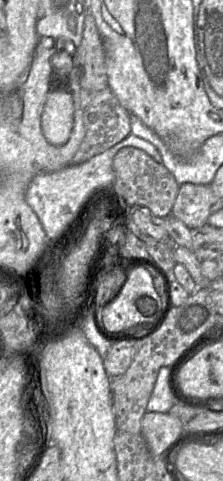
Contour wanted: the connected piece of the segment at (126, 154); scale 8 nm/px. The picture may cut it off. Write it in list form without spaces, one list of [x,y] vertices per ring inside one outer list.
[[[134,147],[120,149],[113,159],[114,195],[127,207],[145,207],[151,214],[166,218],[171,215],[180,185],[167,168],[144,151]]]

